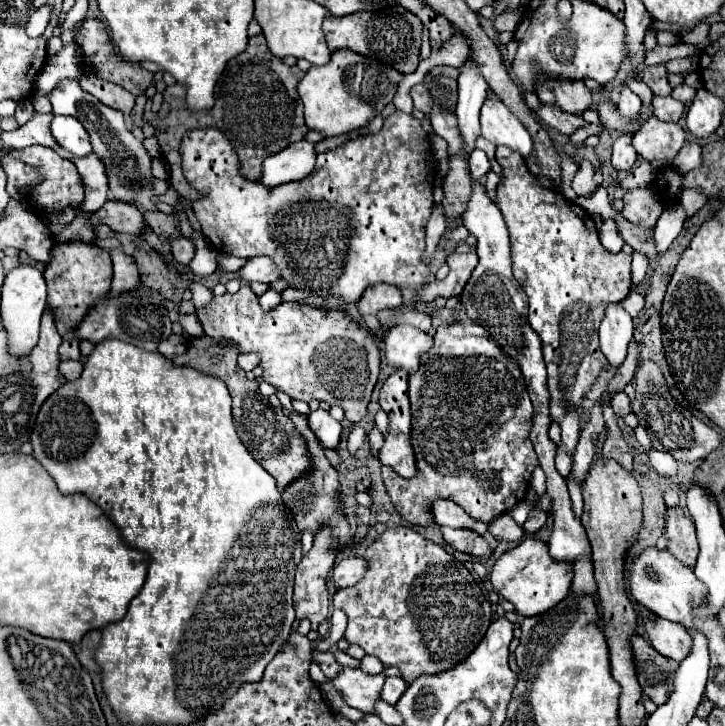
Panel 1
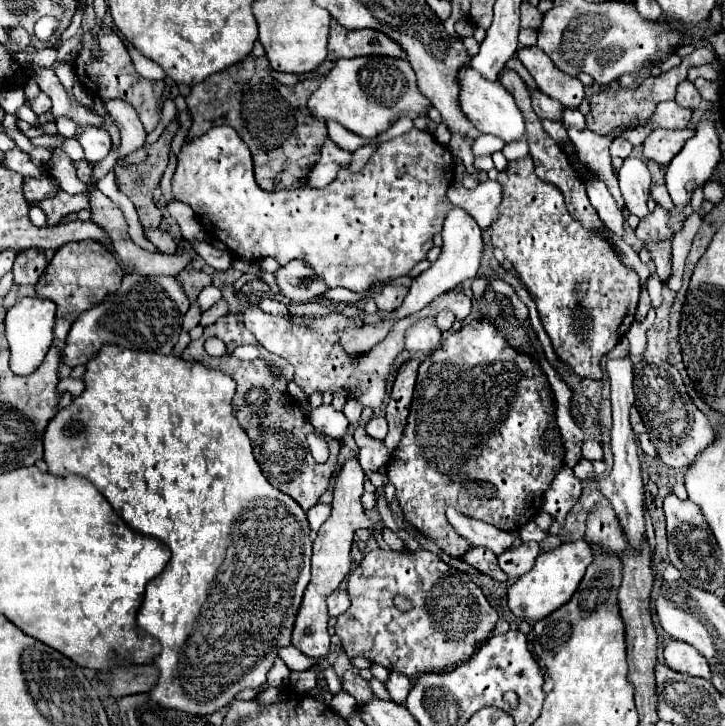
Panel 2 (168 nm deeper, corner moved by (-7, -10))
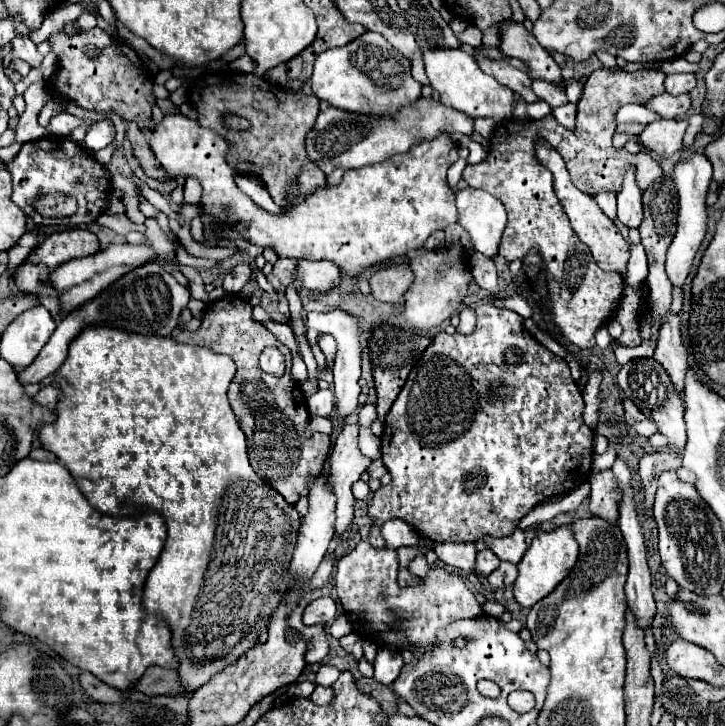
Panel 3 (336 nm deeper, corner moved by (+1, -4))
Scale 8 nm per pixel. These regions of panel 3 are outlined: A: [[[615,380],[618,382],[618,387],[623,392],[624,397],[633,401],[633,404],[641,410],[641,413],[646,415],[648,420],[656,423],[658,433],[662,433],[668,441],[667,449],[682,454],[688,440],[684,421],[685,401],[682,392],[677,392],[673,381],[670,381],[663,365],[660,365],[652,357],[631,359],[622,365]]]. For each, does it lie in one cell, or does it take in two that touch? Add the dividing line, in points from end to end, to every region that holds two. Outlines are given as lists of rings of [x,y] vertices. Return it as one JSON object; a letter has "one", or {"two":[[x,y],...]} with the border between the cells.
{"A":"one"}

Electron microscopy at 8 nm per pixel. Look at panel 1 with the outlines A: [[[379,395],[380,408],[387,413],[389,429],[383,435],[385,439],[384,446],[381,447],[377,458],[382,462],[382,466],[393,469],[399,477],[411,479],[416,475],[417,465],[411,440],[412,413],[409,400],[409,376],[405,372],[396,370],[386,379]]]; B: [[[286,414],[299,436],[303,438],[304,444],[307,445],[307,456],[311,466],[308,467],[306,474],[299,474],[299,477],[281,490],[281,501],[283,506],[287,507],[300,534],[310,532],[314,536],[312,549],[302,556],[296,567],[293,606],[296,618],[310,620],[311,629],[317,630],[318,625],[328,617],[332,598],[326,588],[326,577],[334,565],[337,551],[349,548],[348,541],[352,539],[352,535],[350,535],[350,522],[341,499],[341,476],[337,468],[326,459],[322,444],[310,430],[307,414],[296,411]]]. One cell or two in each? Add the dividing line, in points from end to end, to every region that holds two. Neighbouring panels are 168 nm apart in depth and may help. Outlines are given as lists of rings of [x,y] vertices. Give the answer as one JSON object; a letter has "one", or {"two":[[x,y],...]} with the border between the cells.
{"A":"one","B":{"two":[[312,535],[327,527],[334,537],[336,544],[334,548],[336,551]]}}

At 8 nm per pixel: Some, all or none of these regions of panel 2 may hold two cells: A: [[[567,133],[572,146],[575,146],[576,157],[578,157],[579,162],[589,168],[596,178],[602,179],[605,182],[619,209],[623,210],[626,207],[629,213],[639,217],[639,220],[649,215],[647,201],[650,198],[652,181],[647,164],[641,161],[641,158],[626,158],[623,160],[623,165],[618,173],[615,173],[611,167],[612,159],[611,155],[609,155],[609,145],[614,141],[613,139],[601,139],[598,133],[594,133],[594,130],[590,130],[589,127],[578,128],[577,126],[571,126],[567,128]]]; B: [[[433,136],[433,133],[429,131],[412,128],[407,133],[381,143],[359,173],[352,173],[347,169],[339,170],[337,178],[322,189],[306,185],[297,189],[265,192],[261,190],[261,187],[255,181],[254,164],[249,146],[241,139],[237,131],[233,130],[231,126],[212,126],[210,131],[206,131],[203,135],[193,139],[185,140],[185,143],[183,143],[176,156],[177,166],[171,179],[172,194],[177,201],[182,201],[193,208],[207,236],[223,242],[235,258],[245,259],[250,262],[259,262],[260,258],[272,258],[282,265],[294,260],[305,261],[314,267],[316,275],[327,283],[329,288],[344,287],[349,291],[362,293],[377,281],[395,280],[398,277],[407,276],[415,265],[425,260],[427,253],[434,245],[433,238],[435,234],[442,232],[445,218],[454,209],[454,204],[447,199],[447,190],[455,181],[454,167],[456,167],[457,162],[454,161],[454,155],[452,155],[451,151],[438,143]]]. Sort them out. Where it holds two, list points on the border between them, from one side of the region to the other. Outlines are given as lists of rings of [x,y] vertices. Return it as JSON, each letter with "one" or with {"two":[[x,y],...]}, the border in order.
{"A":{"two":[[617,173],[617,183],[624,206]]},"B":"one"}

